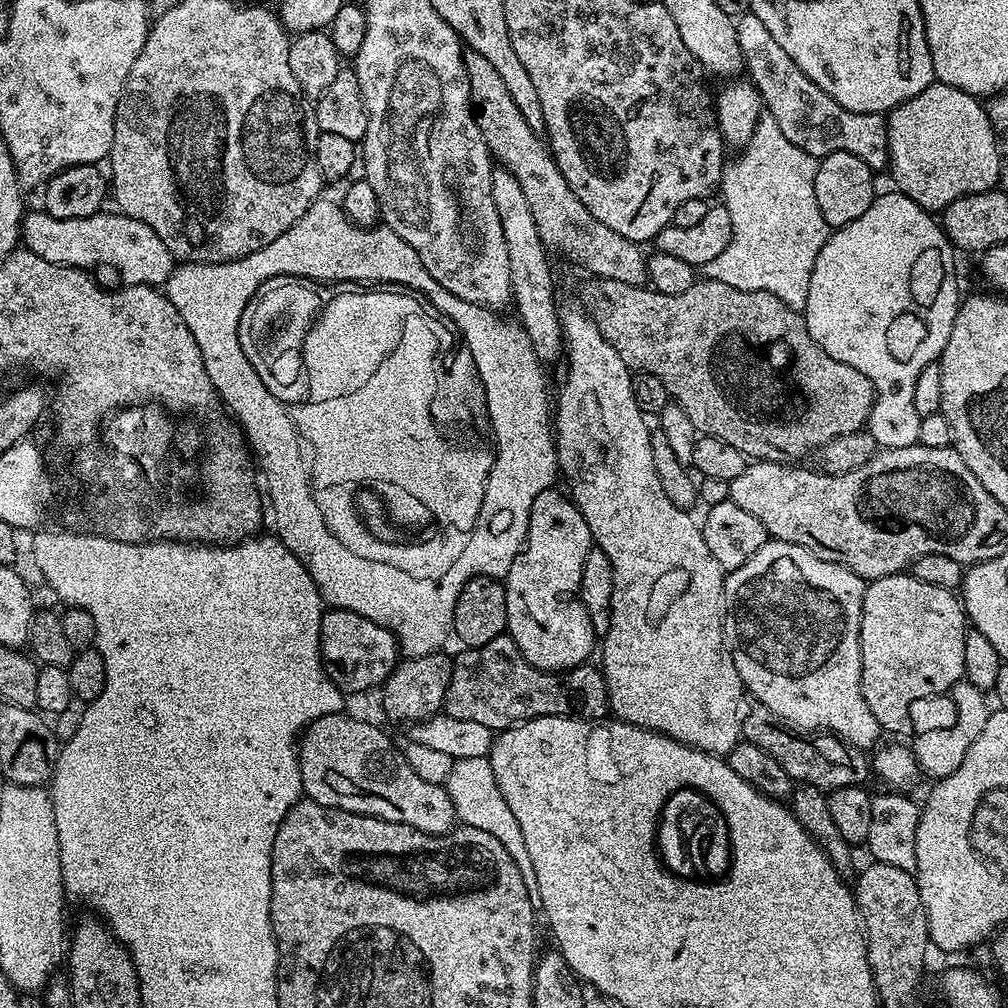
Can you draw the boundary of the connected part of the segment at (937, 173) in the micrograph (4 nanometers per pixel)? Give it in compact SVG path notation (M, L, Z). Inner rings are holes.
M933 82L914 98L887 113L888 158L895 191L936 214L963 196L991 192L1000 182L1000 155L987 107L977 97L949 84Z

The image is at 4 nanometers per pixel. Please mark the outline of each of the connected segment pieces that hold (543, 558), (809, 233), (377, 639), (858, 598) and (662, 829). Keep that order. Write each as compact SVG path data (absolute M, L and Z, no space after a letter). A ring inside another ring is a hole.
M550 487L538 494L538 498L534 498L524 547L521 548L518 558L514 558L502 583L506 594L507 635L511 636L526 662L530 662L535 668L543 668L546 672L559 673L585 663L591 657L588 655L591 654L592 647L595 644L597 647L598 637L593 632L590 618L580 601L582 562L586 562L586 554L594 547L594 541L575 504L563 491L556 491L555 487Z
M766 110L761 111L754 126L752 136L743 145L740 157L725 167L718 185L722 207L730 214L732 241L714 258L702 266L703 279L726 282L738 290L769 292L774 298L782 298L786 306L795 312L803 313L806 294L810 290L810 274L818 258L818 250L828 241L830 229L822 210L818 210L818 198L814 198L814 178L816 177L817 157L806 154L782 134L778 122Z
M329 607L324 613L324 617L320 620L320 659L324 661L324 671L329 680L345 694L351 694L351 692L364 692L367 688L383 685L384 681L387 680L388 675L395 670L398 663L398 645L396 642L396 636L390 628L383 628L378 622L374 622L370 618L366 618L362 614L352 612L348 608L334 608Z
M769 539L745 564L727 573L722 601L722 623L734 666L745 689L756 695L755 703L764 704L793 728L827 732L853 749L860 748L856 750L871 749L882 736L878 718L870 714L860 685L860 619L865 587L865 581L848 568L818 558L797 544Z
M677 787L668 796L660 812L660 822L656 826L656 847L660 853L660 862L673 876L682 876L689 880L703 881L705 878L723 878L732 867L732 843L728 837L728 823L720 812L720 807L697 788Z

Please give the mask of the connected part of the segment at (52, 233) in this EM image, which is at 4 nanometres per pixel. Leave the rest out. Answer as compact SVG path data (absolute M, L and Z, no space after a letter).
M43 210L29 211L22 221L22 244L27 251L38 254L38 258L46 258L51 264L65 264L71 268L92 270L95 264L109 264L118 275L121 276L125 285L150 284L160 286L168 279L174 267L174 257L171 250L138 218L130 218L119 211L101 210L86 218L54 218L50 213Z

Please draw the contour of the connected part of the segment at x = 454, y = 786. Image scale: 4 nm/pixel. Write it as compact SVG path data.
M487 756L482 758L462 758L453 763L446 785L450 798L454 802L456 815L469 828L486 830L486 834L494 834L498 842L514 858L514 866L525 874L531 873L530 853L526 851L526 838L522 838L522 826L518 826L518 818L506 804L502 790L498 790L498 782L494 780L494 770Z

